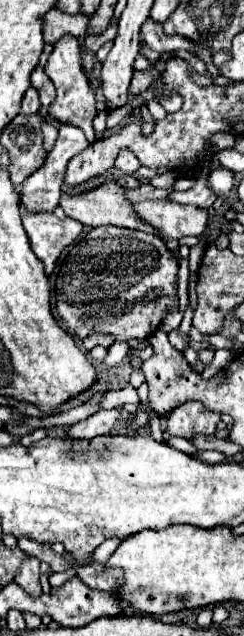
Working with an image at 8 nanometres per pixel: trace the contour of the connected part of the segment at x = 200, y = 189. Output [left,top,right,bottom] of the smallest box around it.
[168,166,216,208]

